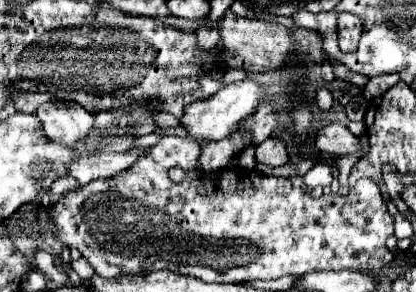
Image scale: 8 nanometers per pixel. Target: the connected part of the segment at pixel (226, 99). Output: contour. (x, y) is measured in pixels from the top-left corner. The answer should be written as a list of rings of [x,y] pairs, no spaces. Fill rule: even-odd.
[[[244,79],[244,81],[222,87],[216,95],[212,95],[208,99],[190,103],[188,107],[184,107],[184,113],[178,121],[180,121],[180,127],[194,139],[206,139],[206,141],[224,139],[236,131],[236,127],[242,119],[246,119],[250,113],[256,111],[262,97],[264,97],[264,89],[258,87],[250,79]]]

